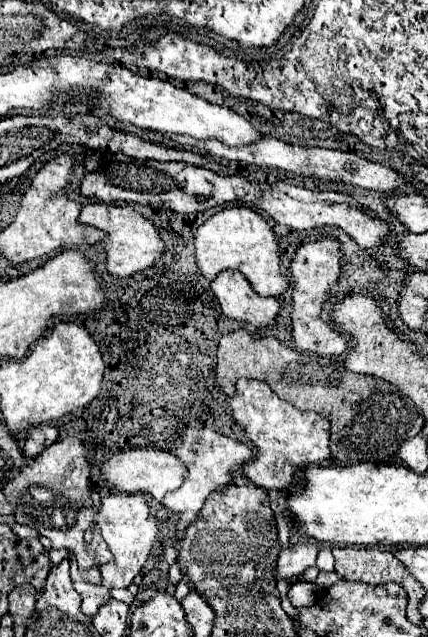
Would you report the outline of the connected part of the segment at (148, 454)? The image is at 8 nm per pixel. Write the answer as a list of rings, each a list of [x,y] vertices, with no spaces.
[[[134,446],[134,448],[122,448],[114,454],[110,454],[110,458],[106,458],[100,466],[100,472],[104,476],[104,482],[108,488],[112,490],[120,490],[120,492],[148,492],[154,500],[162,500],[166,492],[176,490],[182,484],[182,478],[186,476],[186,468],[184,464],[168,452],[160,452],[154,450],[150,446],[142,448],[142,446]]]

